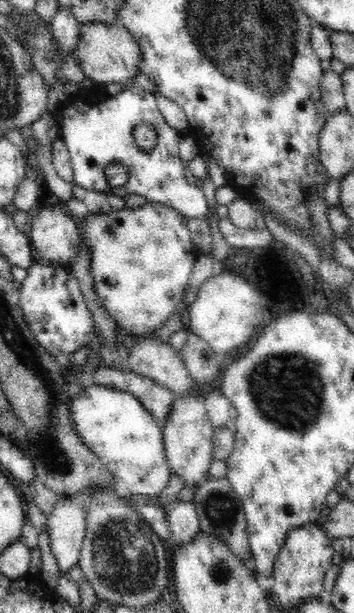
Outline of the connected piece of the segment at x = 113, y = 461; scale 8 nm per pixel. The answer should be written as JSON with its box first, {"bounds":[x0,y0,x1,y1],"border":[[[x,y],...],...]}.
{"bounds":[71,383,172,496],"border":[[[87,383],[79,396],[72,397],[71,419],[76,433],[80,435],[81,442],[84,442],[85,446],[88,446],[97,455],[103,466],[113,476],[127,482],[131,492],[155,496],[167,486],[172,470],[166,459],[162,427],[160,422],[157,422],[141,404],[140,399],[119,389]]]}

